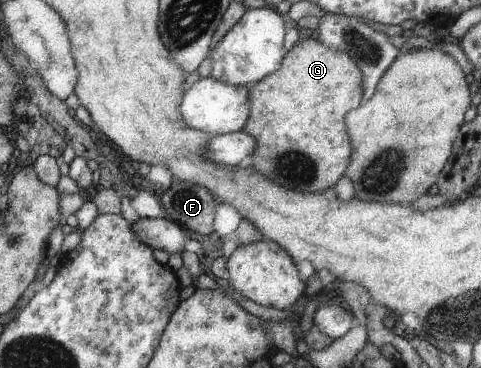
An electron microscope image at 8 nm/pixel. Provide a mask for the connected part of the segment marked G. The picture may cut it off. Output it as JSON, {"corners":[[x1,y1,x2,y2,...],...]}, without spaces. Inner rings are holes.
{"corners":[[313,35,304,41,297,40,283,56,279,69,263,76,250,87,250,115,242,129,256,139,255,151,251,155,253,169,271,177,271,181,283,185,285,189,317,193,331,187,349,165,349,130,343,119,347,111,363,102,362,91,362,70,350,54,324,46]]}

